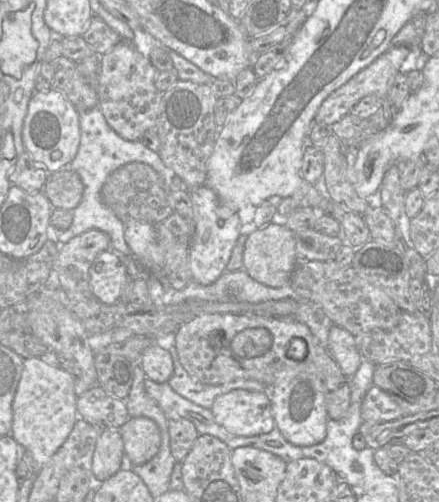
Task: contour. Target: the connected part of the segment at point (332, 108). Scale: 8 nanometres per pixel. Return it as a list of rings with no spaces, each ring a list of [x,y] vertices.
[[[391,46],[385,53],[375,59],[369,66],[358,72],[344,85],[333,91],[320,105],[314,122],[331,127],[350,113],[353,106],[368,95],[375,95],[382,99],[388,97],[395,76],[407,57],[410,49],[405,46]]]

